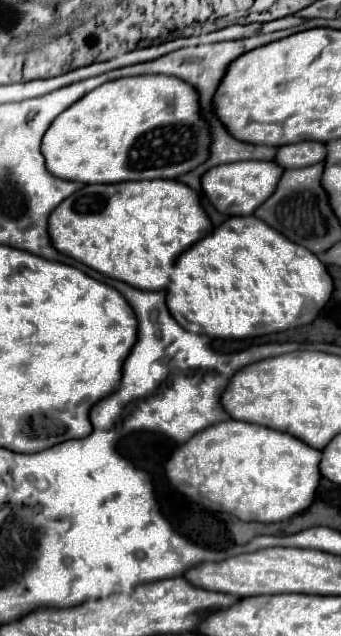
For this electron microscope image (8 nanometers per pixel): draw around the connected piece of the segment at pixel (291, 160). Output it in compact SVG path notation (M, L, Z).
M303 141L295 145L283 145L277 149L275 163L283 169L297 169L321 163L325 159L325 145L317 141Z

